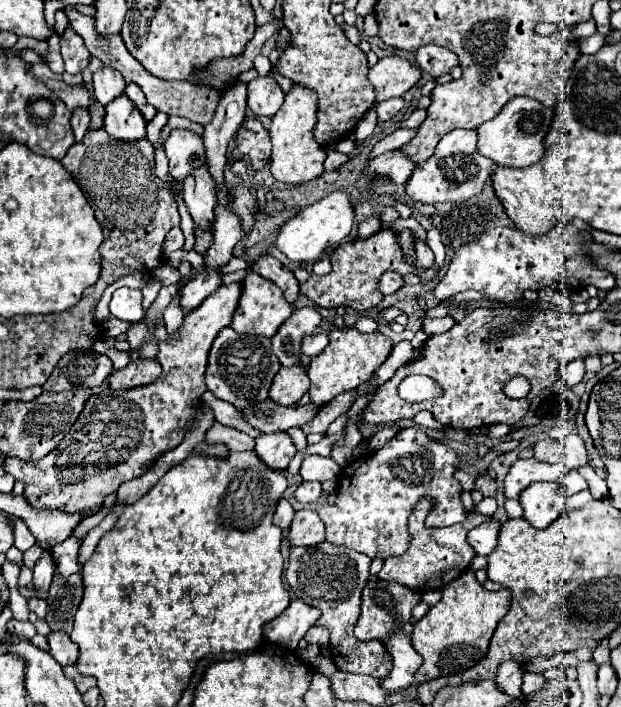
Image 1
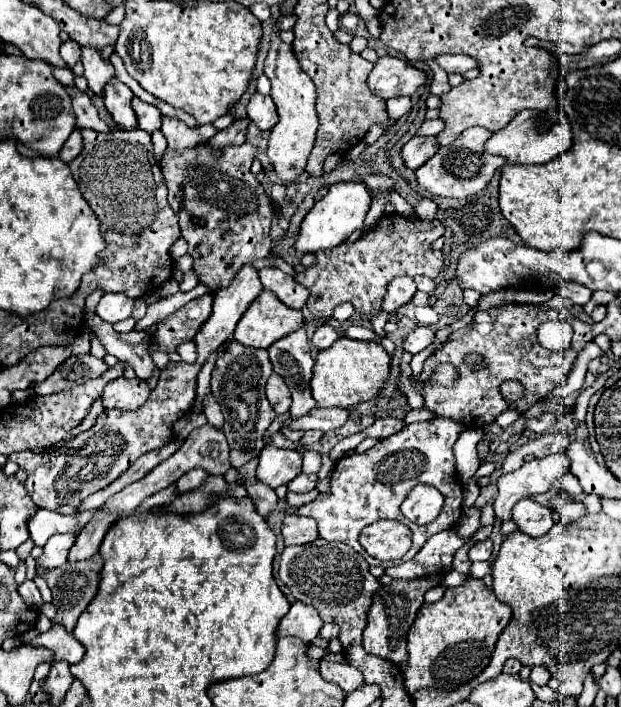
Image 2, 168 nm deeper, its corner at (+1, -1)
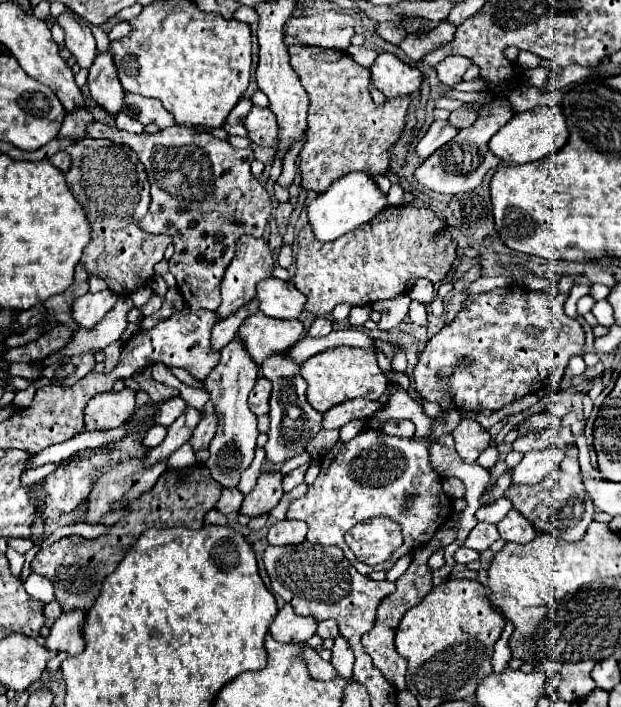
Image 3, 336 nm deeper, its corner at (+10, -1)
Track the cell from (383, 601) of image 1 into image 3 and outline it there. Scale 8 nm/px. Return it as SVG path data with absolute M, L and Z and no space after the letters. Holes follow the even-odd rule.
M441 526L441 530L437 530L437 534L433 534L433 538L421 546L419 550L413 552L413 562L409 564L409 568L405 570L405 574L395 582L395 592L385 596L377 608L377 620L375 620L375 626L373 630L369 630L367 634L363 634L361 638L361 644L365 648L365 652L373 658L373 664L383 672L383 676L399 690L405 688L405 670L407 670L407 662L397 654L397 648L395 648L395 632L397 632L397 626L403 618L403 614L417 606L417 602L421 602L429 592L431 592L431 568L427 564L429 556L433 554L433 550L441 548L441 546L447 546L451 544L453 540L457 538L457 530L451 528L451 526Z

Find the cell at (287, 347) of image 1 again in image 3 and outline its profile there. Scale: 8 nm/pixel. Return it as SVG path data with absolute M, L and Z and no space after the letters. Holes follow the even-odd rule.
M275 352L269 358L263 360L261 364L261 374L271 380L273 384L273 392L271 392L271 410L269 410L269 418L271 418L271 430L269 430L269 442L265 446L267 452L267 460L271 460L273 464L277 462L285 462L297 454L301 454L305 450L305 444L321 430L321 414L317 410L311 408L311 404L305 398L305 380L299 374L299 366L297 362L293 362L293 358L289 356L289 352Z

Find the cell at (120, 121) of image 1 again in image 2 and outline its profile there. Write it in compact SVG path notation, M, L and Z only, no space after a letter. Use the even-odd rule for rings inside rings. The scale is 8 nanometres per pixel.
M112 78L110 82L106 82L102 98L104 98L104 106L108 108L108 112L112 114L112 118L116 120L118 126L122 126L126 130L136 128L136 116L130 106L134 94L126 84L122 84L118 78Z

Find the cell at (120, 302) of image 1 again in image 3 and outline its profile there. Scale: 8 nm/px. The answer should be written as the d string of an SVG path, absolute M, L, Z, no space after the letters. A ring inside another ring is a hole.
M103 290L103 292L97 292L97 294L87 292L85 296L75 300L75 304L73 304L73 318L83 328L93 328L115 306L117 298L119 296L113 294L111 290Z

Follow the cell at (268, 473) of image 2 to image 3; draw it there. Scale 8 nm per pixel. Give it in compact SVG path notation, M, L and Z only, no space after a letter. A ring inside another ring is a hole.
M275 470L261 472L259 478L257 478L255 488L245 496L243 506L241 506L239 512L249 514L249 516L259 516L259 514L269 512L271 508L275 508L277 502L281 500L281 496L283 496L281 482L283 482L281 472L275 472Z

